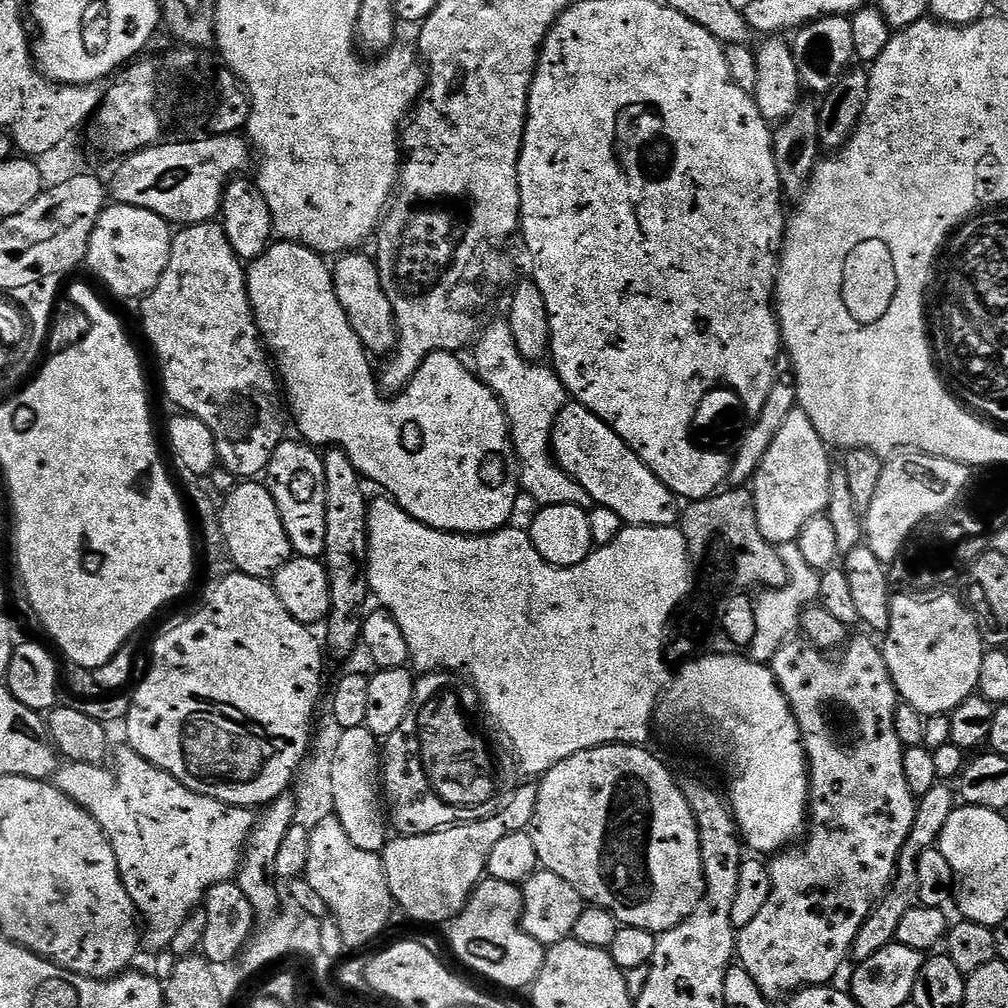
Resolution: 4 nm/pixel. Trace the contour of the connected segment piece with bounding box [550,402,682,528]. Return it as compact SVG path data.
M575 402L561 408L550 424L550 452L563 472L592 496L593 505L614 510L628 526L670 528L681 523L681 501L606 421Z

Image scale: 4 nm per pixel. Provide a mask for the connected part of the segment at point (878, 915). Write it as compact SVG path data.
M938 782L929 792L918 797L914 826L910 826L910 838L906 838L900 851L900 857L896 863L896 877L892 879L888 893L862 922L852 943L850 956L853 961L859 962L870 958L870 954L878 954L878 950L882 950L895 941L898 922L902 922L906 910L916 907L918 903L916 898L918 894L918 858L922 858L922 850L937 847L942 830L946 826L946 818L950 818L950 814L957 806L957 793L954 791L953 785L948 782Z

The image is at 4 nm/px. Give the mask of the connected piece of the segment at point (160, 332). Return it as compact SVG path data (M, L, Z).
M209 222L207 224L189 224L181 227L172 237L172 249L166 270L151 292L143 297L144 304L144 332L148 335L148 340L152 343L152 348L156 351L156 356L160 359L160 372L164 375L164 392L168 395L168 400L172 404L177 404L181 413L198 418L210 426L210 434L214 434L216 443L216 458L219 467L230 470L238 478L260 478L268 471L270 458L274 458L274 450L286 438L284 432L284 420L286 424L286 408L282 403L282 388L278 383L277 373L274 371L273 361L266 351L260 332L256 328L256 319L250 306L248 297L248 277L245 265L239 256L234 254L230 242L226 238L223 227L219 223Z

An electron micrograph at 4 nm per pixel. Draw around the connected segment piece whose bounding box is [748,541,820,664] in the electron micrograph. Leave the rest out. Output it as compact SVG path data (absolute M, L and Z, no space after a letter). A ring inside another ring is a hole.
M795 541L778 546L779 556L788 564L788 581L782 588L765 589L755 599L755 618L758 631L749 644L748 654L751 659L760 663L771 663L774 654L785 641L791 639L800 628L800 620L805 609L811 607L818 599L819 571L809 566Z

